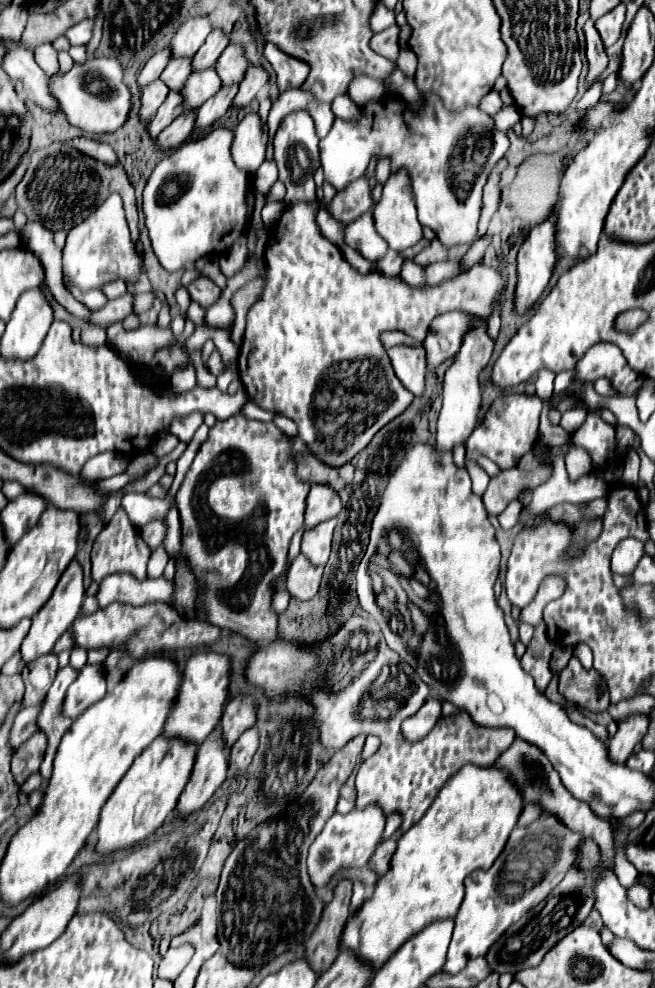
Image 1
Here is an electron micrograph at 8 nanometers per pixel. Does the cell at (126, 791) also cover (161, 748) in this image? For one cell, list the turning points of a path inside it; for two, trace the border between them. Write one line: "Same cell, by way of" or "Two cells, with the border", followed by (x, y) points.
Same cell, by way of (149, 784)

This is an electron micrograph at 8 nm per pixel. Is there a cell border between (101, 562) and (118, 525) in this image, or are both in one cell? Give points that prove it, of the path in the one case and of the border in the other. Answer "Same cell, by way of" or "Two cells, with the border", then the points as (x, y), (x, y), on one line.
Same cell, by way of (105, 543)

